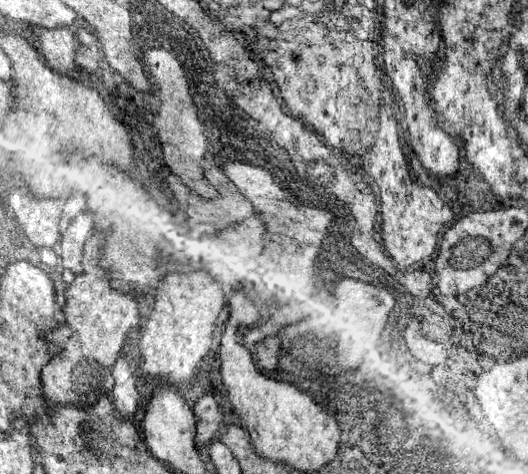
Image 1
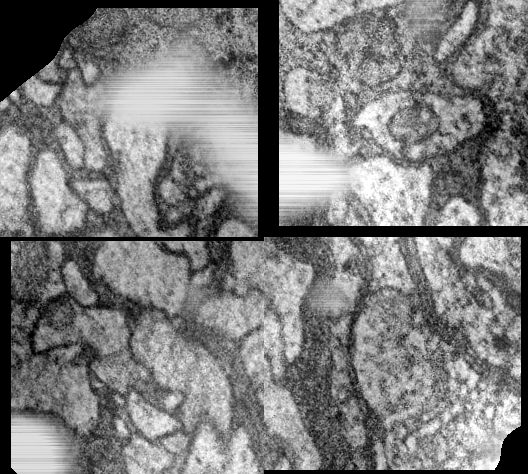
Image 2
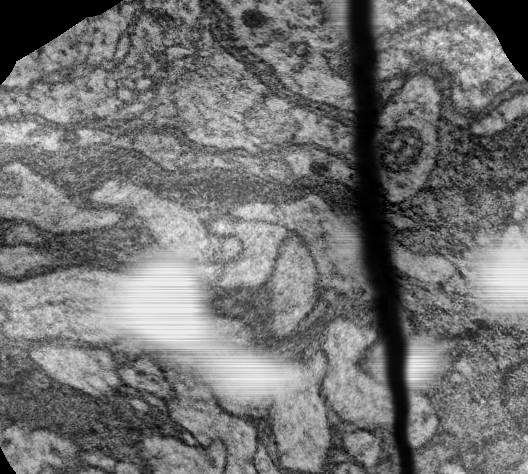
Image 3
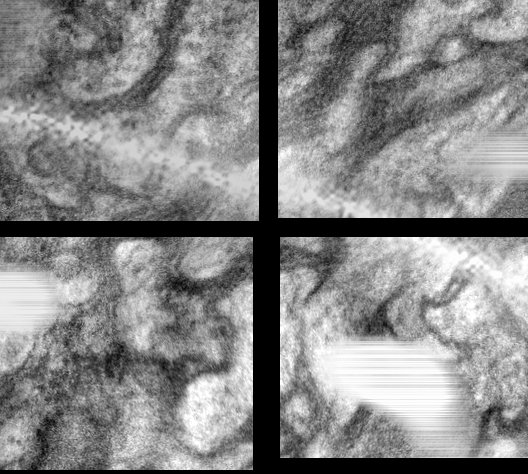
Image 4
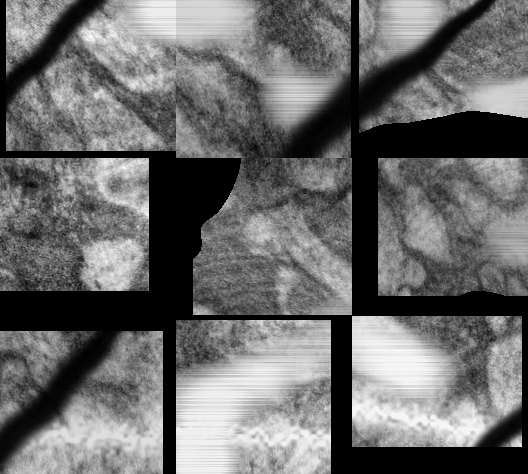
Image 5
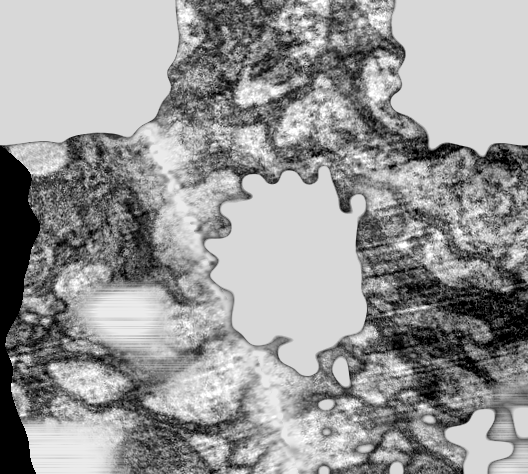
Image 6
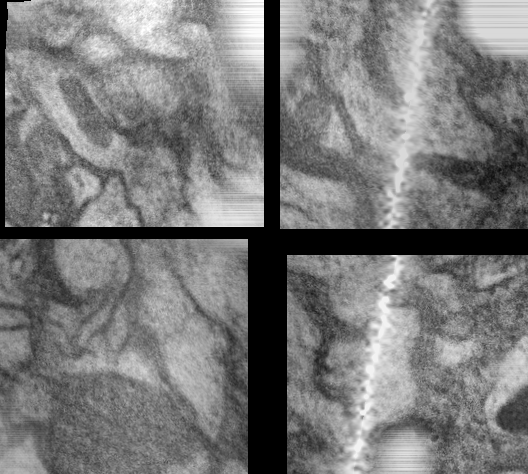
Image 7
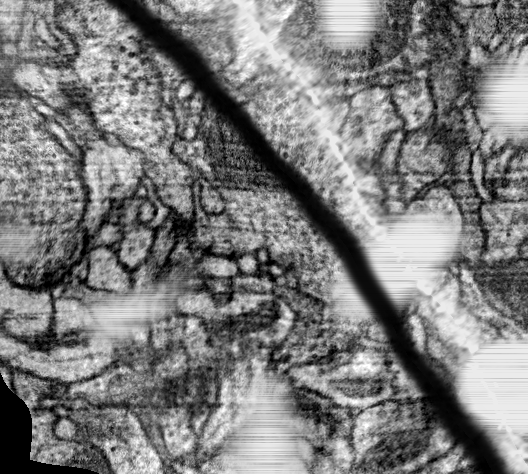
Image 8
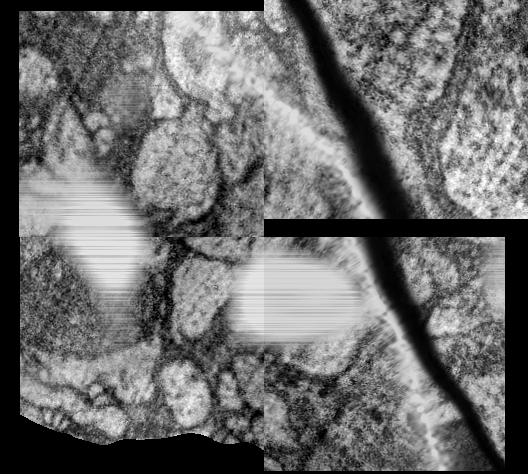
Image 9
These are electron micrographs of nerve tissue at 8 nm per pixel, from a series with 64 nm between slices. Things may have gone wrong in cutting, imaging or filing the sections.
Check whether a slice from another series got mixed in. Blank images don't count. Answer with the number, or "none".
8

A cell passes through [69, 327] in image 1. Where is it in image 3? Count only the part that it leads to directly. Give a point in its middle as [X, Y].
[196, 409]

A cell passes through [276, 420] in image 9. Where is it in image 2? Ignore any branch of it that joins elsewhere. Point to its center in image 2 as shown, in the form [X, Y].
[83, 108]

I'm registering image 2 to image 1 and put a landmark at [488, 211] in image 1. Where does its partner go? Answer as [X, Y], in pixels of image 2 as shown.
[454, 149]

